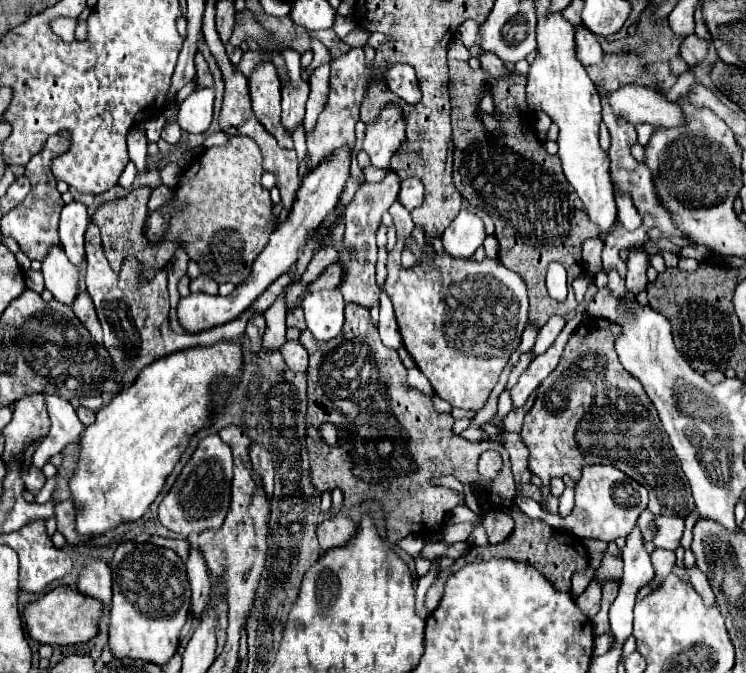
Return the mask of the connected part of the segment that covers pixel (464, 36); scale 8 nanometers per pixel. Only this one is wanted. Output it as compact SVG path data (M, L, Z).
M464 21L462 25L460 25L460 39L462 39L462 43L466 45L466 47L470 47L470 45L474 45L476 41L478 41L478 35L480 35L480 25L476 23L476 21Z

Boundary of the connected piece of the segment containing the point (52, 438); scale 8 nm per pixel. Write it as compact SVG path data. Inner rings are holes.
M44 395L44 401L46 401L46 409L52 425L46 439L38 443L32 455L32 465L40 469L54 453L60 453L68 443L78 443L80 433L84 431L84 425L76 417L70 401L64 401L58 395Z

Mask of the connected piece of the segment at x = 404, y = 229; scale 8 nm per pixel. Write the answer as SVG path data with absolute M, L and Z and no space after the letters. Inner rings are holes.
M398 201L392 203L392 207L390 207L388 213L390 213L392 219L394 219L394 225L396 225L396 233L398 233L398 237L404 237L404 235L410 235L410 233L412 233L414 223L412 223L412 217L410 217L408 209L404 209L402 203L398 203Z

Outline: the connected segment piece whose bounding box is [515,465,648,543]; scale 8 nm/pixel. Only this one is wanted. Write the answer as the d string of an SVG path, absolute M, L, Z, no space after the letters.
M592 465L584 467L582 479L576 483L576 505L568 517L547 514L538 502L529 497L517 496L515 502L524 514L542 519L554 529L574 533L580 539L600 539L608 543L618 537L626 537L634 529L640 511L648 507L648 491L612 465Z

